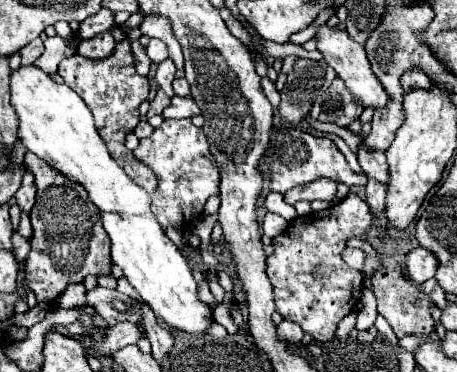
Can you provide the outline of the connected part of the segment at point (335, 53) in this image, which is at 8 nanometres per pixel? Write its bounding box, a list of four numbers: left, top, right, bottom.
[316,26,390,110]

